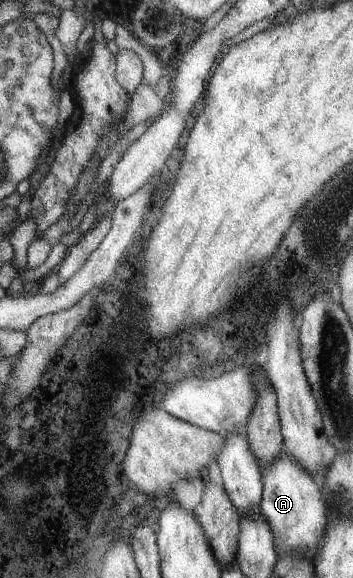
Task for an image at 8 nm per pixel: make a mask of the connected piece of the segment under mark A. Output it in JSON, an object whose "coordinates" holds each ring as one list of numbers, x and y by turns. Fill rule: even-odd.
{"coordinates":[[283,449,281,454,262,468,262,500,260,512,275,532,277,554,295,551,313,557,326,531,326,502,322,486]]}

